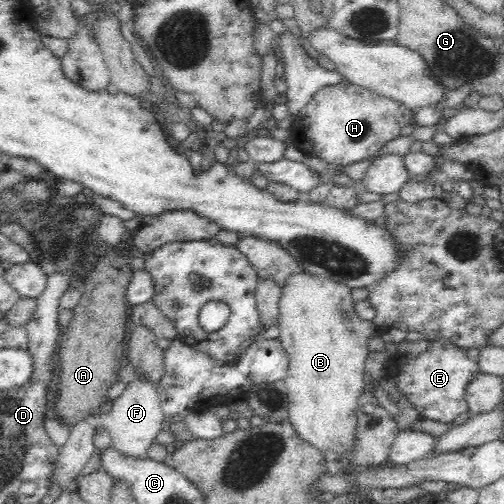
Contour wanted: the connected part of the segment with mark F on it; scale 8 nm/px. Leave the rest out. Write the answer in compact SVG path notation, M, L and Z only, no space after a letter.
M136 377L116 400L106 404L96 419L98 426L109 432L109 444L112 448L126 458L146 460L149 458L148 450L154 445L156 435L163 430L164 420L158 390Z

